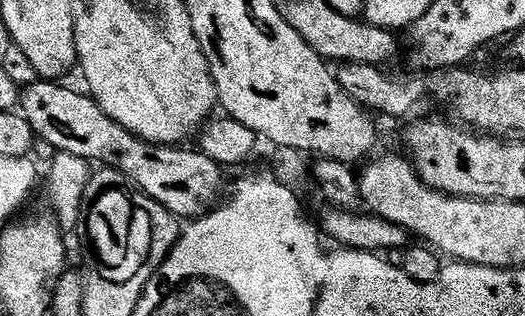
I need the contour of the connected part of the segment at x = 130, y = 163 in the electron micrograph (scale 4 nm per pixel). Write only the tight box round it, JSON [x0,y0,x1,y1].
[18,80,224,221]

